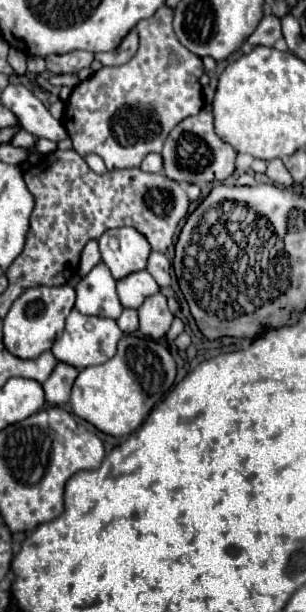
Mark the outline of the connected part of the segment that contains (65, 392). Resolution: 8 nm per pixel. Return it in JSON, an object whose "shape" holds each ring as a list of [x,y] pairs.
{"shape":[[[57,363],[55,371],[51,373],[51,377],[43,383],[45,389],[45,399],[51,405],[63,405],[69,401],[71,395],[71,387],[75,377],[79,375],[79,371],[67,363]]]}

